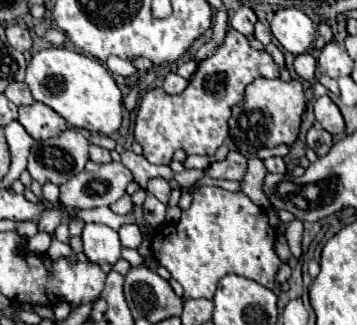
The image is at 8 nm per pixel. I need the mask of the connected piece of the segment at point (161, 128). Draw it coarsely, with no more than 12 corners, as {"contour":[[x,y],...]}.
{"contour":[[231,33],[183,93],[149,89],[135,141],[153,165],[213,155],[267,51]]}

